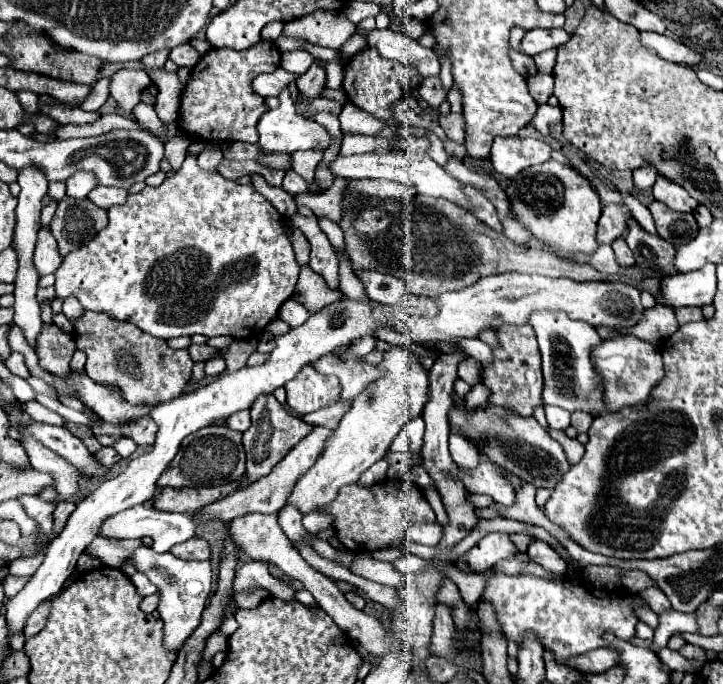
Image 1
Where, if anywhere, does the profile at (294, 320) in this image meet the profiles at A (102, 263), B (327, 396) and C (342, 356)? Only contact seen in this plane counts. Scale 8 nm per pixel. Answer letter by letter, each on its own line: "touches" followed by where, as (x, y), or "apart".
A: touches (282, 304)
B: apart
C: apart

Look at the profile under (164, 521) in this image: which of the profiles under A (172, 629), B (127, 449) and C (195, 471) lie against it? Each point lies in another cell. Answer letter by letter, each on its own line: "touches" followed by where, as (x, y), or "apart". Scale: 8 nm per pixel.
A: touches (159, 552)
B: apart
C: apart

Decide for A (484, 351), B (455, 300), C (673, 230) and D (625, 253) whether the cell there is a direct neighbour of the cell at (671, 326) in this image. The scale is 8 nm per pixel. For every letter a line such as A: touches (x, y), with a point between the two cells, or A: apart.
A: apart
B: touches (634, 325)
C: apart
D: apart

